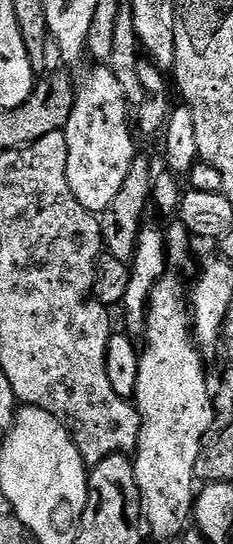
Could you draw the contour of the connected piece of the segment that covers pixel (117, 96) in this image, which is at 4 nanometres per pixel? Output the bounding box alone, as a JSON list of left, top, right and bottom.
[65,69,137,212]

